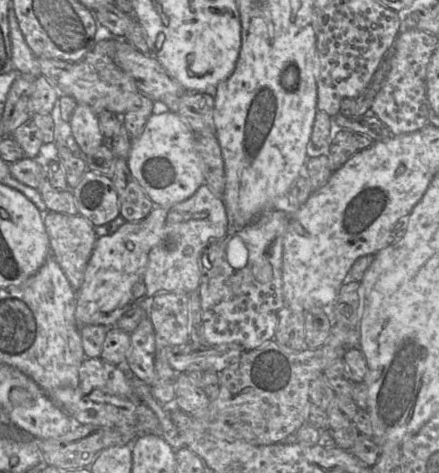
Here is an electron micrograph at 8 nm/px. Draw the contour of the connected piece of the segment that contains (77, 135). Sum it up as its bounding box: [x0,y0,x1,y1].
[69,103,106,155]

